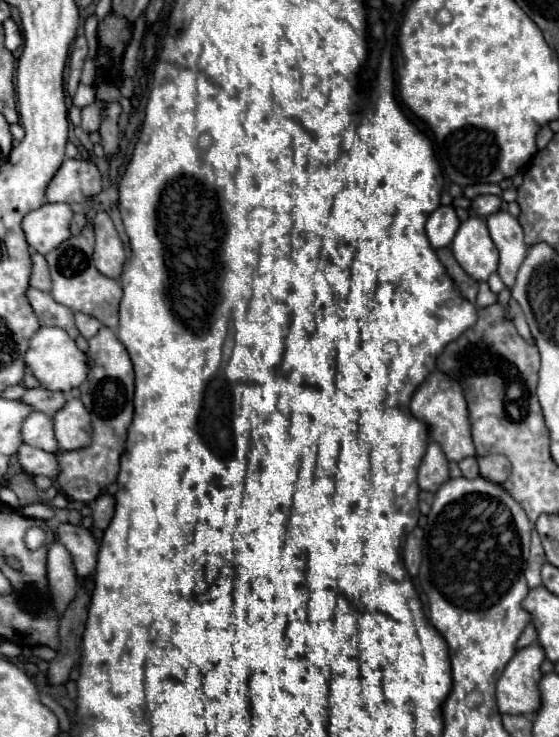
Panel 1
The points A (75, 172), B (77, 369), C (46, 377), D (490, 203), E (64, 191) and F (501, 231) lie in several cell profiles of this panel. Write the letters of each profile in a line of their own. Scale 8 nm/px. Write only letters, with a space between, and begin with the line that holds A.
A E
B C
D
F

